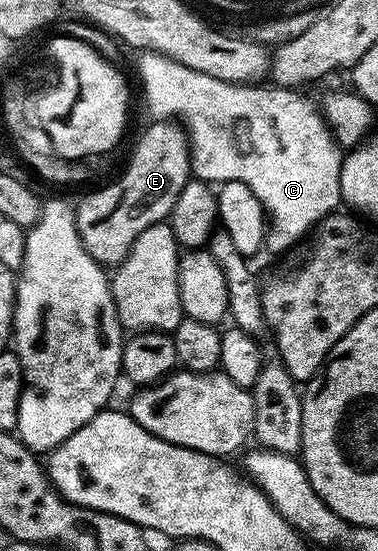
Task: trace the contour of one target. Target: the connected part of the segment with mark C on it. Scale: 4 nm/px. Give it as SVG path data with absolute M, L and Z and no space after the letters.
M146 51L139 57L142 58L138 61L138 73L142 76L142 89L146 92L151 118L177 119L184 126L192 150L192 173L197 180L207 183L235 181L252 187L252 195L260 199L267 218L272 219L268 241L271 246L274 244L276 252L292 248L309 229L311 232L319 221L339 208L344 153L330 134L330 128L315 102L313 105L290 87L265 89L262 83L233 85L212 79L212 75L189 69L163 53Z

